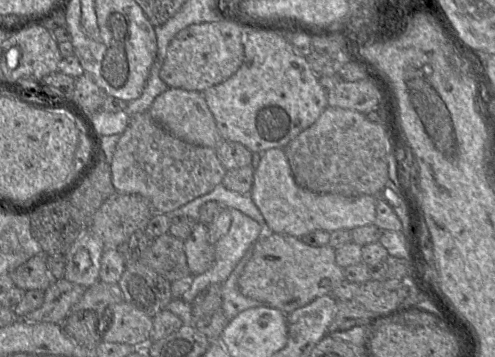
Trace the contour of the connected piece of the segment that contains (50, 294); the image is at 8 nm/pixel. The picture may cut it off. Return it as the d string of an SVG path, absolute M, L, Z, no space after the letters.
M61 278L59 280L53 280L50 286L44 291L45 295L42 305L27 314L25 317L18 319L24 319L30 322L63 324L67 316L72 311L73 305L78 302L86 289L87 288L79 284L70 282L64 278Z

